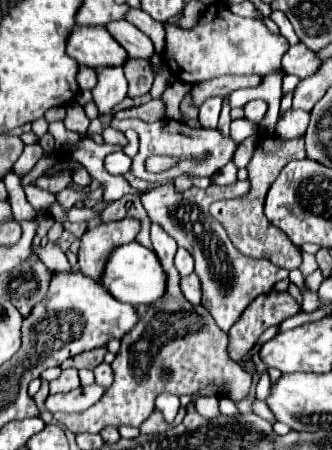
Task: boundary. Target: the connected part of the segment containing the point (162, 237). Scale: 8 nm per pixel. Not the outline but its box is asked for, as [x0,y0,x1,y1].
[54,223,252,433]

